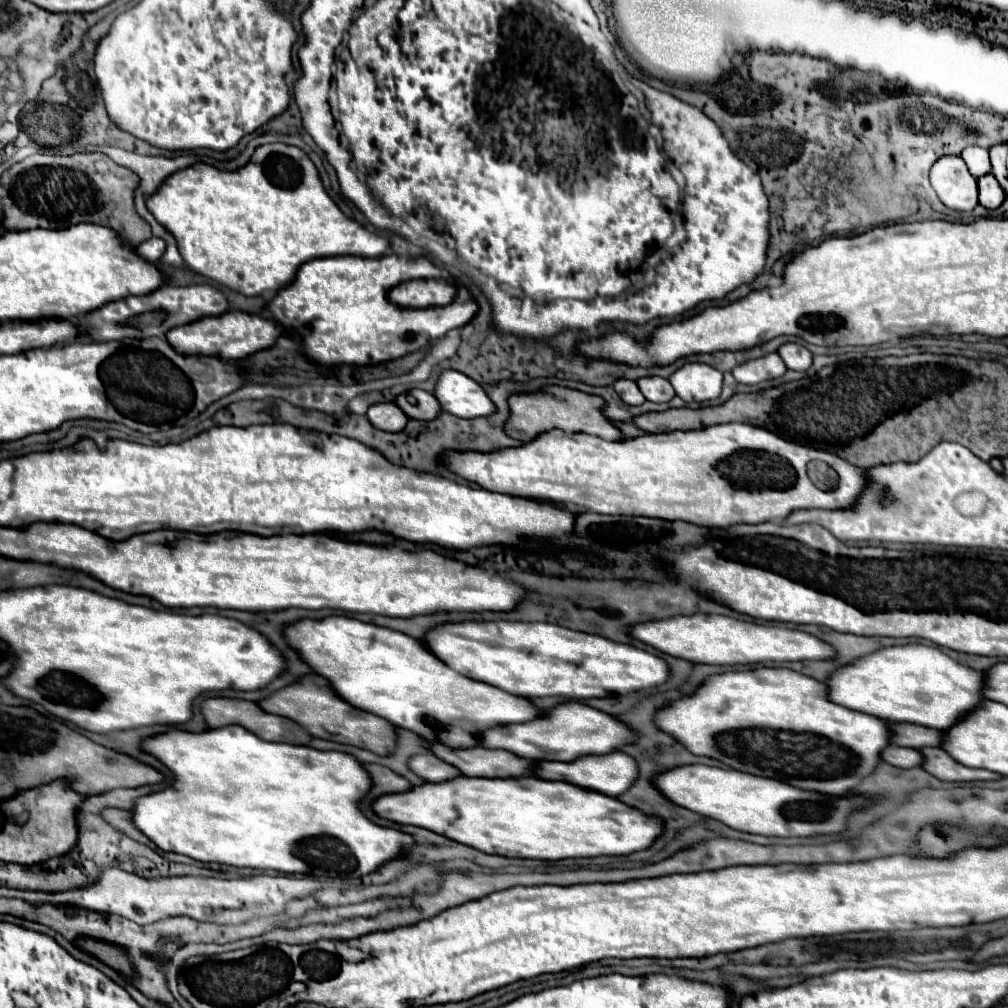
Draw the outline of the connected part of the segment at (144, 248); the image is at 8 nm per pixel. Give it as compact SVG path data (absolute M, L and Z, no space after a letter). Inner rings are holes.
M151 237L151 239L147 239L145 243L141 243L139 247L135 247L135 253L137 253L139 257L151 261L151 263L159 261L161 255L163 255L163 251L165 251L165 243L163 243L161 239L157 239L157 237Z

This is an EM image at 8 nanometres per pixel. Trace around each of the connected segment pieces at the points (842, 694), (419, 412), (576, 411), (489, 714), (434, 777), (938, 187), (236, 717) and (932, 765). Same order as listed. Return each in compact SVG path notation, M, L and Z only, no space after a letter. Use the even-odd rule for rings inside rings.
M917 643L885 647L877 653L871 653L843 669L837 669L827 681L827 685L831 687L831 701L843 707L857 709L869 715L885 713L883 719L889 721L917 723L941 731L953 727L953 723L957 723L959 717L977 711L985 701L981 689L985 685L983 671L975 671L967 665L953 661L939 649ZM923 691L929 695L927 703L917 699L917 695Z
M411 389L407 393L401 393L395 397L395 405L407 413L411 419L421 419L421 421L429 421L435 419L441 413L441 405L439 401L421 389Z
M549 385L547 391L535 391L535 393L511 393L507 397L509 403L509 419L505 423L505 433L521 443L527 443L531 439L535 439L537 435L551 431L551 429L561 429L565 433L589 433L589 435L597 435L601 439L613 441L613 439L621 439L621 433L609 423L607 417L601 415L601 407L603 407L603 399L595 397L595 395L587 395L575 389L567 389L567 387L559 387L559 385Z
M333 615L323 621L297 621L285 629L285 635L289 639L289 645L301 653L301 657L315 669L315 673L329 679L335 691L343 695L343 699L353 707L379 715L395 727L413 731L429 743L443 743L451 749L471 749L473 745L481 743L481 733L491 727L527 723L543 717L543 711L529 699L509 695L499 687L479 683L475 679L459 675L457 671L451 671L451 667L437 659L419 639L387 627Z
M415 755L409 761L409 767L423 777L425 781L431 783L439 783L439 781L449 781L455 777L461 777L461 771L457 767L453 767L451 763L447 765L443 759L435 757L435 755Z
M941 157L931 167L931 187L941 203L953 211L973 211L977 201L977 179L967 171L961 157Z
M215 697L203 701L203 715L207 719L209 727L225 727L225 725L241 725L255 733L263 741L277 741L277 743L291 743L291 745L309 745L311 735L295 721L287 717L275 717L271 713L265 713L257 703L243 701L243 699L227 699L227 697Z
M925 747L925 749L921 749L921 753L925 755L923 769L941 781L995 781L995 779L1003 779L1001 775L995 775L985 769L965 767L959 761L951 759L951 755L947 755L947 751L943 751L943 749Z

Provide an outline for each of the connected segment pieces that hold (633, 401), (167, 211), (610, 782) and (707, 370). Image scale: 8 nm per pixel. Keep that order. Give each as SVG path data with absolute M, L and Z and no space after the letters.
M619 379L615 381L615 391L619 393L619 397L627 403L627 405L641 405L645 401L643 393L639 391L637 383L635 381L629 381L629 379Z
M285 143L257 147L249 163L237 171L219 171L207 163L185 167L159 187L159 195L147 199L147 209L175 237L189 269L247 297L265 295L267 291L277 293L293 281L299 265L315 257L355 255L375 259L387 247L387 239L377 237L339 211L325 193L311 159L301 149Z
M617 751L617 753L609 753L609 755L587 755L587 757L575 759L571 763L543 761L543 763L539 763L537 775L541 779L567 781L567 783L575 783L575 785L585 787L585 789L595 789L595 791L609 795L609 797L619 797L627 789L631 789L633 783L637 781L639 765L635 763L635 759L631 759L631 755L623 755L623 751Z
M687 363L669 377L675 393L683 401L717 399L723 387L723 373L707 363Z

